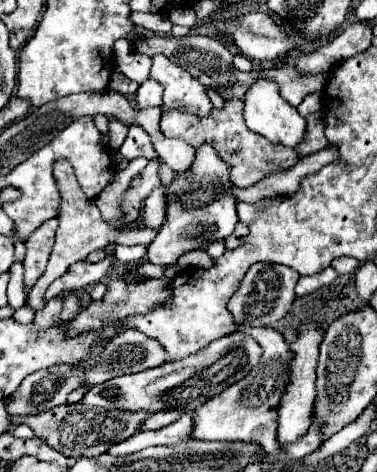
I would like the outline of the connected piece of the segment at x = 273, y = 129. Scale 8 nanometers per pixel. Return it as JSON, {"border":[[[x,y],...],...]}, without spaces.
{"border":[[[258,77],[244,97],[244,123],[250,131],[266,137],[272,143],[280,143],[286,147],[294,147],[302,141],[302,135],[306,135],[306,121],[300,117],[296,107],[292,107],[282,95],[280,87],[274,81],[268,81],[264,77]]]}

